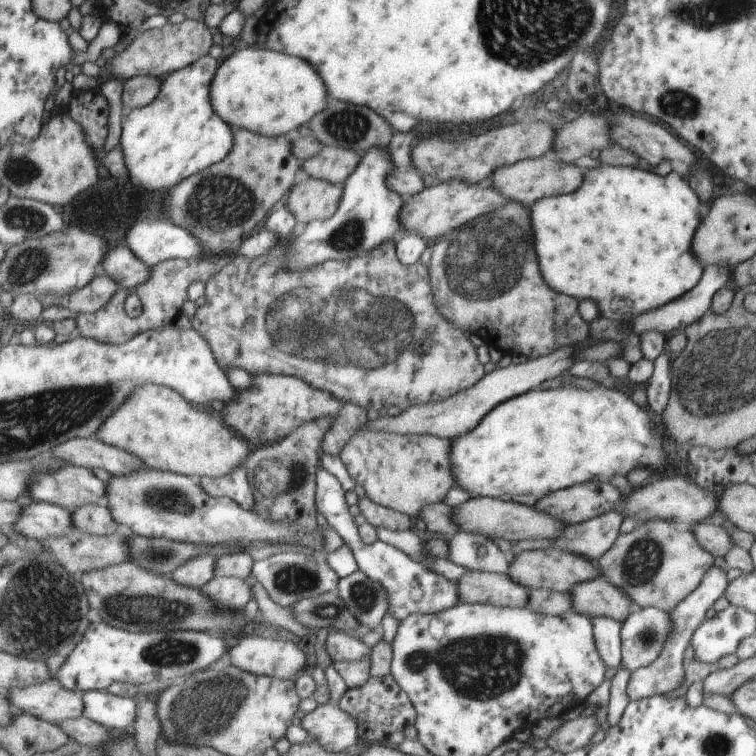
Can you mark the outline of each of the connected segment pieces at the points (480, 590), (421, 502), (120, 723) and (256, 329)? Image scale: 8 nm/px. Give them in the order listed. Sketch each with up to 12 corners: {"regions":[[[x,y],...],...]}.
{"regions":[[[469,571],[458,603],[524,608],[530,591],[508,574]],[[356,433],[340,451],[374,504],[412,520],[456,487],[452,440]],[[83,692],[84,718],[131,731],[136,698]],[[384,242],[237,256],[190,320],[222,368],[365,410],[482,380]]]}

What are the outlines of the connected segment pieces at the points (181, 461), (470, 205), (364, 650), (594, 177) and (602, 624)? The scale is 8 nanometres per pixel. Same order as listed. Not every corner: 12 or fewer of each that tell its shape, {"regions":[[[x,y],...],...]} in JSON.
{"regions":[[[140,386],[93,436],[147,469],[230,474],[254,449],[177,390]],[[490,178],[436,182],[402,204],[402,231],[431,243],[508,202]],[[329,630],[332,665],[370,659],[370,646],[347,631]],[[599,165],[530,207],[546,286],[626,322],[680,298],[700,200]],[[594,618],[594,646],[607,669],[621,659],[622,624]]]}

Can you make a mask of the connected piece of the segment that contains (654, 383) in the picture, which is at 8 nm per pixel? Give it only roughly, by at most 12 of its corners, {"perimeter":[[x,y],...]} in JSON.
{"perimeter":[[664,351],[654,360],[647,405],[662,414],[672,390],[671,362]]}

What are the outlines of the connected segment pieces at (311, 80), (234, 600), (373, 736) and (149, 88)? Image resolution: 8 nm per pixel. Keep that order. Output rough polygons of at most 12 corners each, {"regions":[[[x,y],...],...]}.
{"regions":[[[252,46],[224,60],[214,110],[296,133],[328,90],[310,62]],[[212,578],[200,590],[222,610],[242,610],[252,598],[246,582]],[[391,674],[348,689],[338,706],[376,743],[407,725],[414,706]],[[133,76],[121,97],[124,112],[150,104],[161,80]]]}

